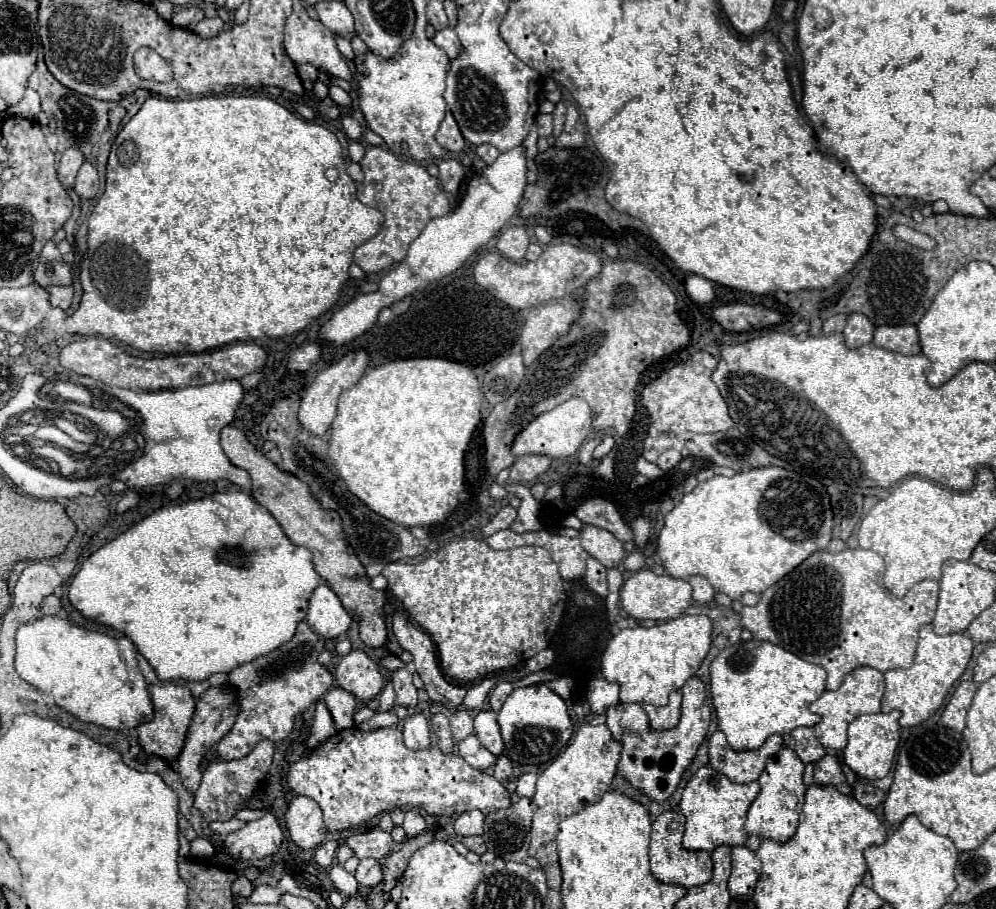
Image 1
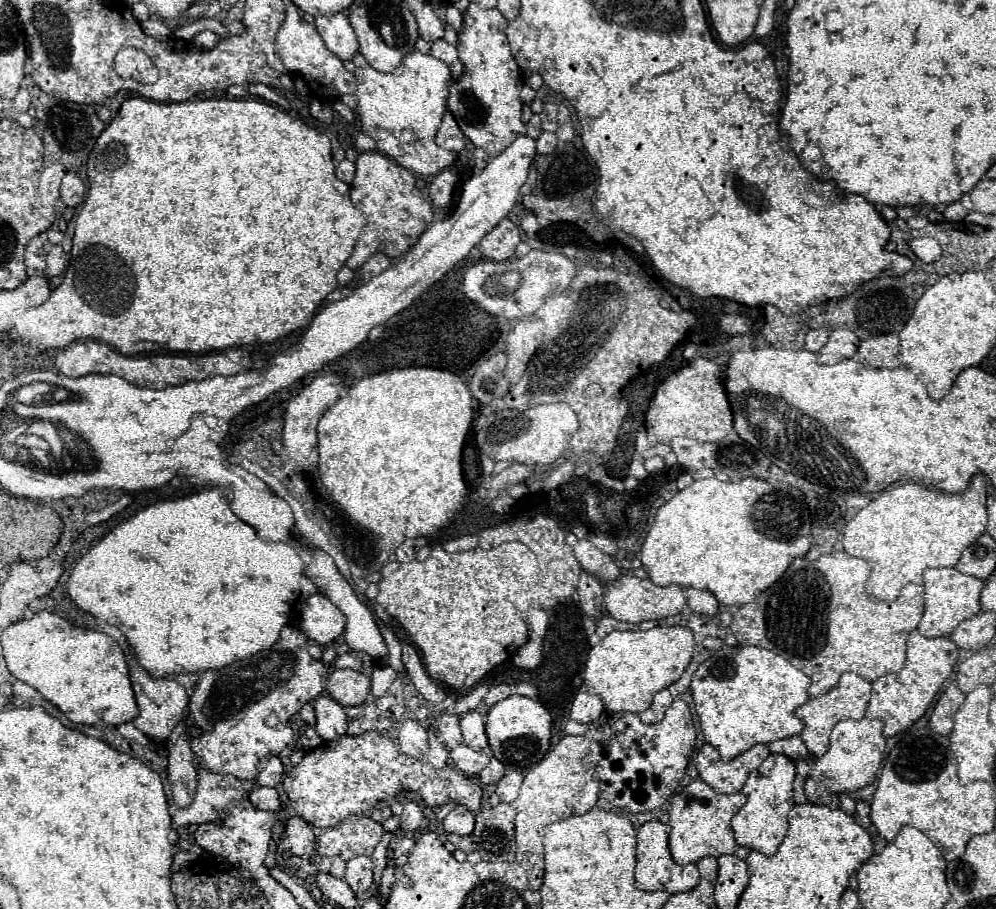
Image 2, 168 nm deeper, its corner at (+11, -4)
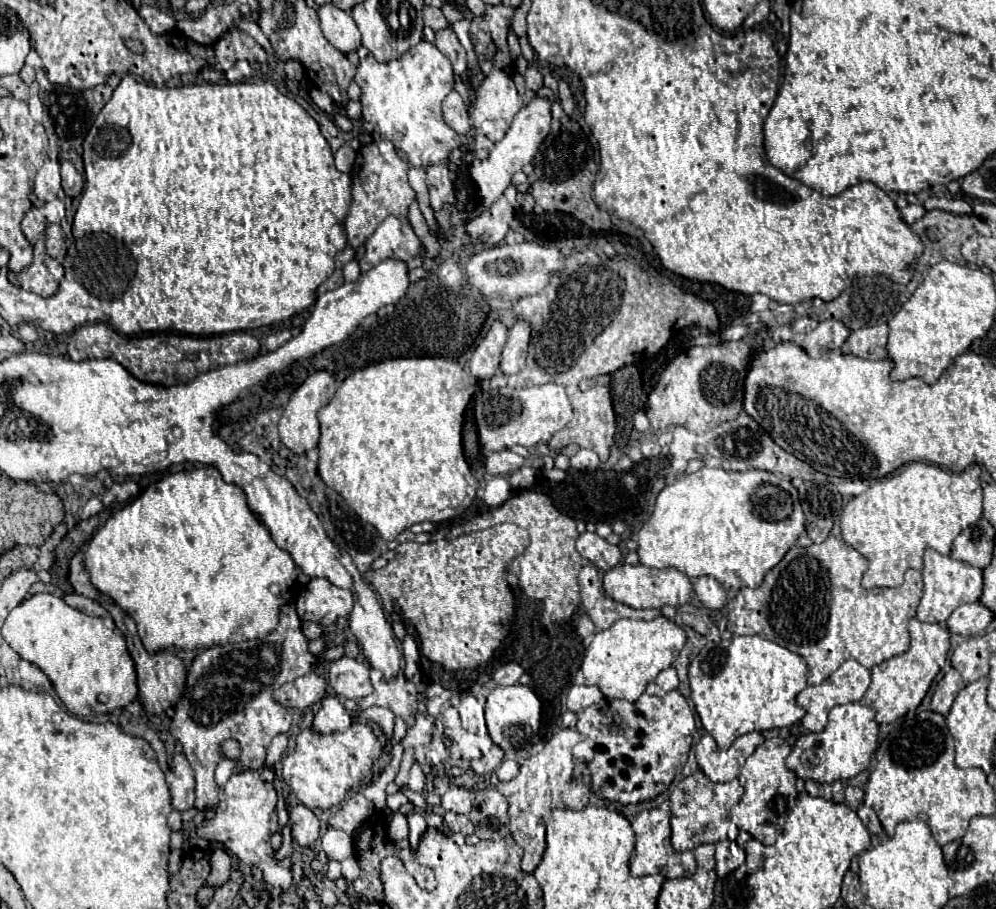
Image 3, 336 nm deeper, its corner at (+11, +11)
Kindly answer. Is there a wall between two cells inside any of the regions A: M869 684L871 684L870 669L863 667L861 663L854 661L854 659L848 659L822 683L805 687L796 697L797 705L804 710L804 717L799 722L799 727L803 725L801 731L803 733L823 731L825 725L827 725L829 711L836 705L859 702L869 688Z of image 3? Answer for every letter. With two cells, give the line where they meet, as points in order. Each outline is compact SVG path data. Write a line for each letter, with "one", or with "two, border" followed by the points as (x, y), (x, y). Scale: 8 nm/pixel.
A: one

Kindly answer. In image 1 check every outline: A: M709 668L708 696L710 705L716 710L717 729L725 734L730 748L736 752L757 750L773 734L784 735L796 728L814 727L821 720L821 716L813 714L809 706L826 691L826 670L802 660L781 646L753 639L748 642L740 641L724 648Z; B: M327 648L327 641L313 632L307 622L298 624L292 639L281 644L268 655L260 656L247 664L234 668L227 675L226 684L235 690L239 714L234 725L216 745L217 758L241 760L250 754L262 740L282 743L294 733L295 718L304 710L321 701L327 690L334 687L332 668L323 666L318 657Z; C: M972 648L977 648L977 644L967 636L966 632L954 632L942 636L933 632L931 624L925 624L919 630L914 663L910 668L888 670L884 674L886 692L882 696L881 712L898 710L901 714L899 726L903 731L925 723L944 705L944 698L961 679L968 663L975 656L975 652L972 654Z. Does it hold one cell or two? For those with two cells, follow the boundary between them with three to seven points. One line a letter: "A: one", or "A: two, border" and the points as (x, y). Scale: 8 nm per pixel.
A: one
B: one
C: one

